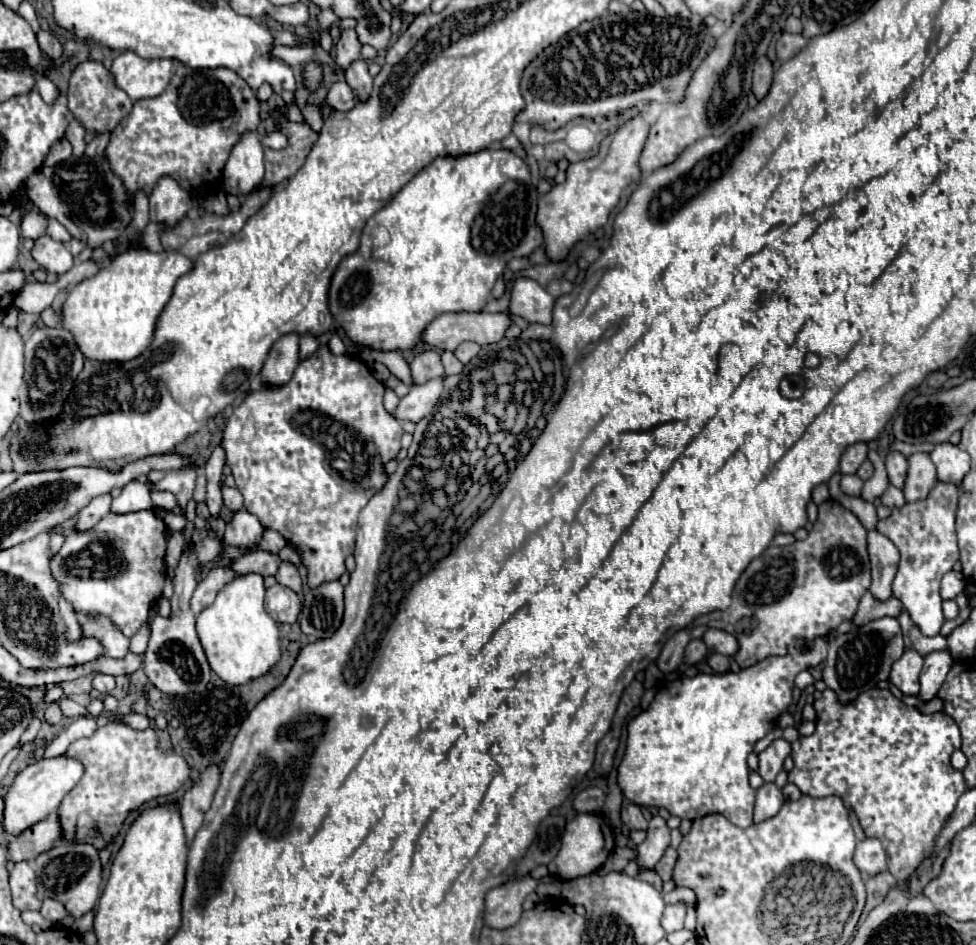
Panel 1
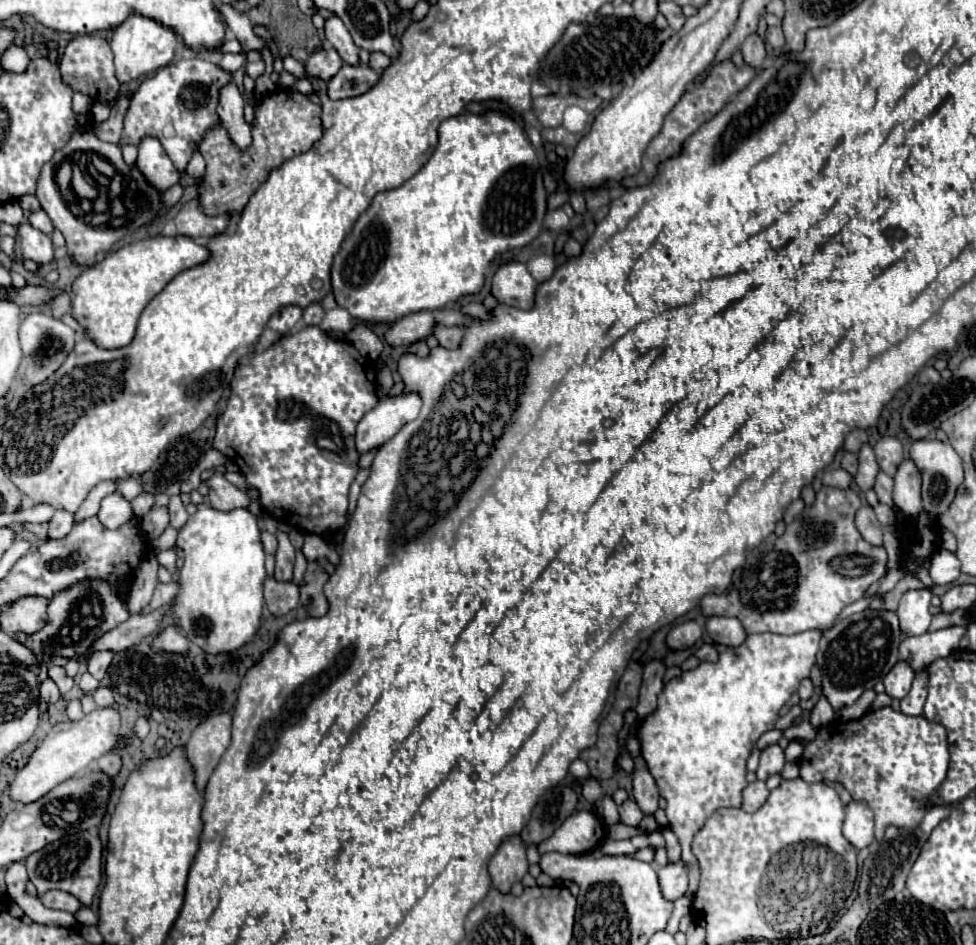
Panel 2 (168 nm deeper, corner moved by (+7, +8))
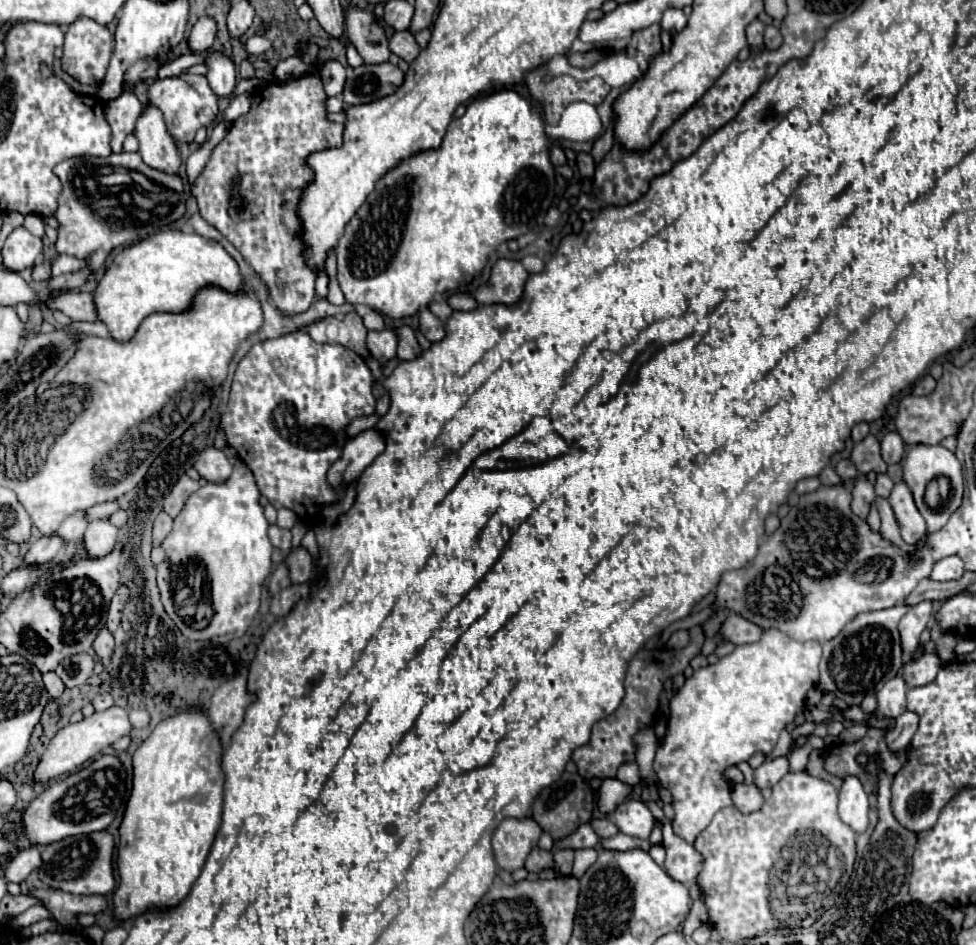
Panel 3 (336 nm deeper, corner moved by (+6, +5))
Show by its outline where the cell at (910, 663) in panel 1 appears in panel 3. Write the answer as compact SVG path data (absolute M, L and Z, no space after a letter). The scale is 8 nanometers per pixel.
M894 676L892 680L888 680L882 690L876 692L878 698L878 708L876 714L884 716L884 718L896 718L898 714L906 712L906 682L902 676Z

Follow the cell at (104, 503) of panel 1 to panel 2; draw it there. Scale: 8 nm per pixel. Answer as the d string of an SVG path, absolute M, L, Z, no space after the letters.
M55 511L53 519L49 521L49 539L63 539L75 525L75 519L73 519L73 513L69 511Z

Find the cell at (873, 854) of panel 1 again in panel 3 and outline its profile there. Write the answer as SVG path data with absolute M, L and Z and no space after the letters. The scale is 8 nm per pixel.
M854 776L846 778L840 788L840 802L838 802L842 822L846 822L856 834L864 834L870 826L868 808L870 808L868 794L864 792L860 780Z

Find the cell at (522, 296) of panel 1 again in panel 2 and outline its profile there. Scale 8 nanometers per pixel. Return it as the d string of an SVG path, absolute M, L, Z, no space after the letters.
M509 261L497 269L491 285L491 295L503 305L531 309L535 287L537 281L531 277L527 267L519 261Z

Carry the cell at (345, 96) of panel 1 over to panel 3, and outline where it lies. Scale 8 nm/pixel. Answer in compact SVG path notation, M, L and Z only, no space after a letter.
M390 62L362 64L350 70L344 84L342 98L348 106L378 100L392 94L402 84L402 78L404 78L404 72L392 66Z

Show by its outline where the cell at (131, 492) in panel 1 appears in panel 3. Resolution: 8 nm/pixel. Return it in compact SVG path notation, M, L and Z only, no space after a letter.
M110 518L92 520L88 530L84 532L84 546L90 556L104 558L116 544L118 528L110 522Z

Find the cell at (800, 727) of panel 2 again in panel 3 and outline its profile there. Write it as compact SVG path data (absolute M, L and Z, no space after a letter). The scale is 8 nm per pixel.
M808 736L808 738L810 738L810 742L806 746L800 746L796 752L792 752L788 756L788 760L790 760L790 772L802 772L804 766L806 766L806 762L808 762L810 750L814 746L820 746L822 744L822 738L816 738L816 736Z

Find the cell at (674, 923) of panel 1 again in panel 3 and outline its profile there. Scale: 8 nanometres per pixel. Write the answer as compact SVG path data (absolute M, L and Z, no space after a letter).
M650 802L648 808L654 818L662 823L663 845L666 848L666 860L662 868L676 882L694 882L698 872L702 870L702 856L694 850L692 844L674 834L671 822L664 816L662 808L655 802Z

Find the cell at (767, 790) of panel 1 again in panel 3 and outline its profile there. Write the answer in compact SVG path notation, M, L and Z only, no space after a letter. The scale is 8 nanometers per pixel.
M734 784L734 788L732 788L732 800L734 800L734 806L742 814L756 812L764 804L762 792L760 792L760 788L756 784Z

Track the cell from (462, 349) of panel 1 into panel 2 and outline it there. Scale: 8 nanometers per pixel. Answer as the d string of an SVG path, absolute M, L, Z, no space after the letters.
M437 325L437 327L433 327L433 335L437 337L441 347L455 349L461 343L463 329L461 327L443 327L443 325Z

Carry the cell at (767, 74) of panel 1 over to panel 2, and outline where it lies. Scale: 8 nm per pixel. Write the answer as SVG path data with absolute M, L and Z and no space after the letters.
M757 33L749 35L749 37L745 39L745 43L741 45L741 53L743 53L743 57L745 57L745 63L749 63L749 65L753 65L753 67L761 65L763 59L765 59L763 39L761 39Z

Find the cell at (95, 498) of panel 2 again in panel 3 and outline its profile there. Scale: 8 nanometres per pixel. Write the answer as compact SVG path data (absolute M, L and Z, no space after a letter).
M76 512L72 516L68 516L62 526L58 528L58 534L62 534L64 542L74 542L78 538L84 536L88 528L88 518L86 518L86 512Z

